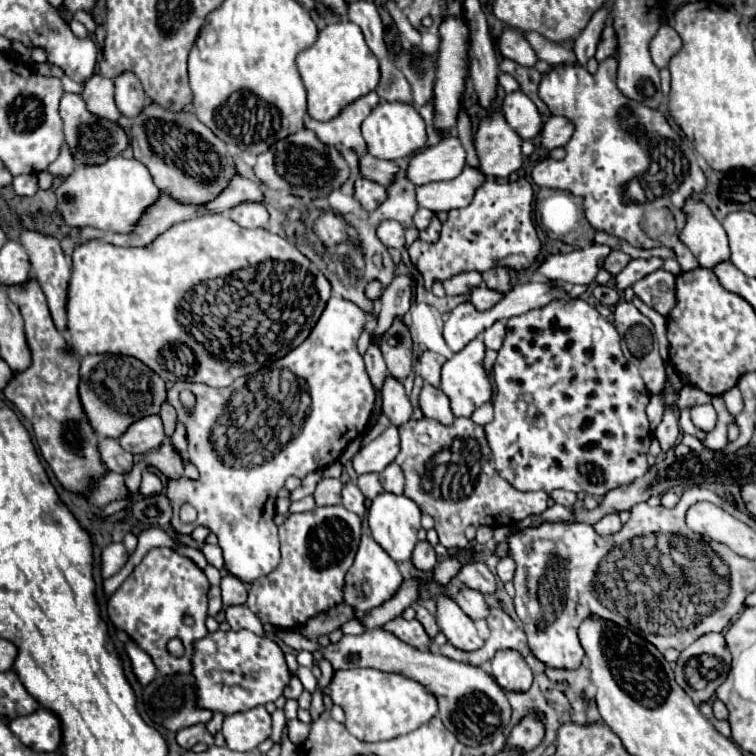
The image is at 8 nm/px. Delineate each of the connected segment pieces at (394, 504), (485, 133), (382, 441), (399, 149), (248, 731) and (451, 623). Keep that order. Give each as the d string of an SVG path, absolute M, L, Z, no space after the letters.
M382 493L378 495L370 509L368 509L368 523L374 541L396 561L410 561L412 551L418 543L418 531L420 531L420 509L418 505L408 499L406 495L392 495L392 493Z
M490 113L482 119L474 145L484 175L506 179L522 167L522 137L500 113Z
M388 427L378 439L374 439L370 445L362 447L352 463L354 463L354 469L358 475L364 475L364 473L380 473L384 471L386 465L390 465L396 455L400 453L400 439L398 439L398 429L396 427Z
M380 101L378 107L368 115L368 119L362 123L362 135L368 145L368 153L378 159L402 159L416 151L420 151L426 145L426 125L420 113L406 103L388 103Z
M260 705L248 711L228 715L222 733L232 751L252 751L270 737L270 713Z
M438 597L438 625L442 627L442 633L446 639L462 651L476 651L484 645L484 641L478 637L478 631L474 627L474 621L448 597Z

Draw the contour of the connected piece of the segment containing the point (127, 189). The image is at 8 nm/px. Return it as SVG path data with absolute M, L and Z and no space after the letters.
M118 155L100 167L80 165L56 189L58 211L70 227L96 227L112 233L132 233L148 207L160 199L160 189L154 185L150 171L136 159Z

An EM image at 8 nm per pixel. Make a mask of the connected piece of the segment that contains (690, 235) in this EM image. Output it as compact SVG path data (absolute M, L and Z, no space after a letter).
M688 199L684 211L688 221L680 233L680 239L694 253L700 267L714 269L718 263L730 261L726 231L722 223L718 223L718 219L712 215L712 211L698 199Z

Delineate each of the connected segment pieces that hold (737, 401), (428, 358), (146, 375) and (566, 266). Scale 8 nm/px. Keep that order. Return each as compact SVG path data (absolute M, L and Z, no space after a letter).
M732 387L730 391L724 393L724 401L726 401L726 407L732 415L738 415L742 409L744 409L744 403L742 403L742 395L738 391L738 387Z
M426 351L422 357L420 357L420 375L426 383L434 385L434 387L440 387L440 369L444 365L444 357L438 355L438 353L432 353L432 351Z
M112 353L86 355L80 363L80 399L100 439L118 439L134 421L160 413L166 401L166 385L160 375L134 357Z
M592 243L572 253L548 257L538 271L552 281L562 281L572 285L592 285L608 253L610 253L608 245Z

